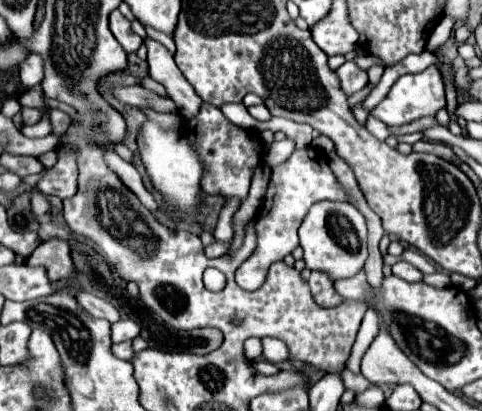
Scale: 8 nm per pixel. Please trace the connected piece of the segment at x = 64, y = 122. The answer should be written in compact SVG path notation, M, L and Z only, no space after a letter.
M49 108L47 112L49 112L51 124L53 124L53 132L55 132L55 134L65 134L65 130L67 130L69 124L71 124L69 114L65 114L63 110L55 110L55 108Z

